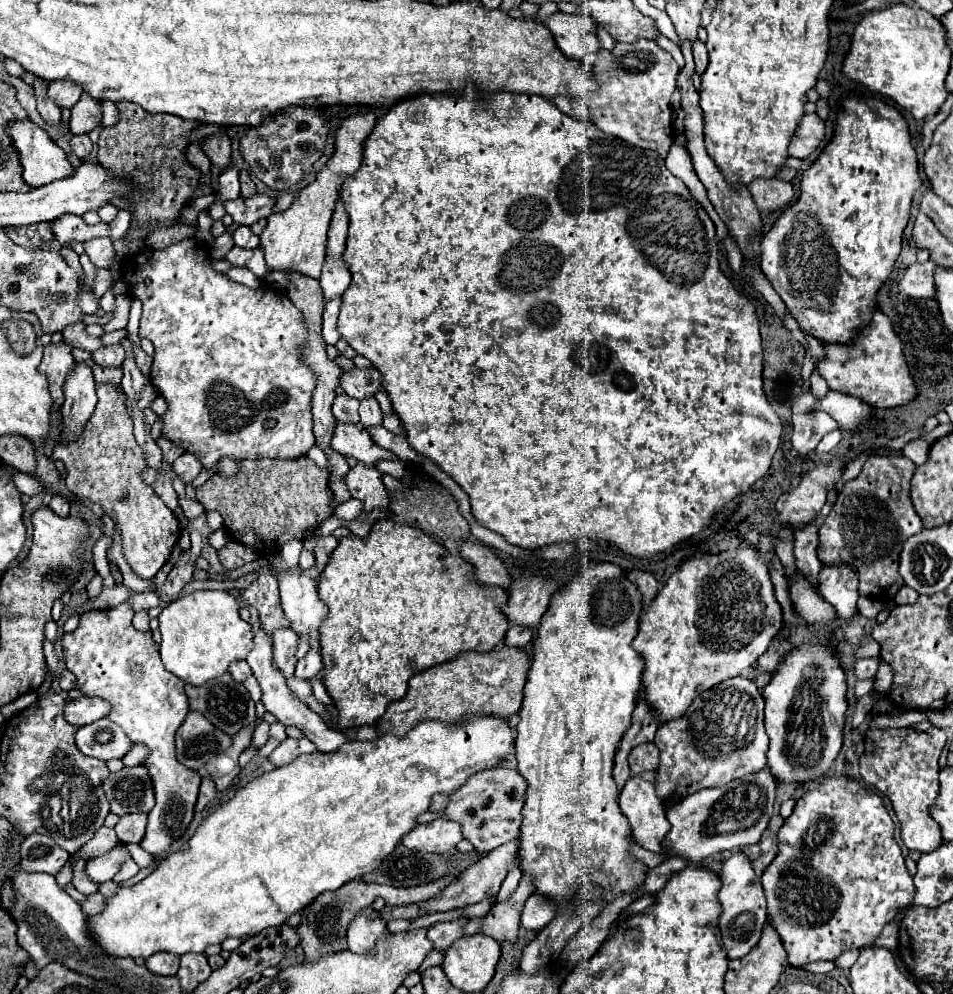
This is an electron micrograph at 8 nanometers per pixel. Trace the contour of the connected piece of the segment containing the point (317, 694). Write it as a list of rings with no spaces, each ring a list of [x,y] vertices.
[[[310,678],[310,686],[312,686],[312,694],[314,694],[314,698],[316,698],[318,702],[322,702],[322,704],[332,704],[332,698],[328,696],[328,692],[326,692],[322,680]]]

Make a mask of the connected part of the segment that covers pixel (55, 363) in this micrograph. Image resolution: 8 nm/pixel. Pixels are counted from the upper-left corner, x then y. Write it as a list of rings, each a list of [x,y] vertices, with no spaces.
[[[70,342],[44,346],[44,358],[38,370],[44,372],[50,380],[50,394],[54,400],[54,410],[60,408],[64,402],[64,382],[74,366],[76,366],[76,360],[72,356]]]

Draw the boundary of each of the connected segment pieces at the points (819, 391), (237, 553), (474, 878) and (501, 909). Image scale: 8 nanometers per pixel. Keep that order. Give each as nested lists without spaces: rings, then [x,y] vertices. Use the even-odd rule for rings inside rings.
[[[816,368],[812,372],[812,376],[810,376],[810,384],[812,384],[812,394],[816,394],[818,398],[822,398],[828,392],[828,384],[826,384],[824,378],[820,378],[820,374],[818,374]]]
[[[234,540],[228,542],[228,546],[218,552],[218,556],[220,556],[220,562],[222,562],[222,566],[224,566],[226,570],[236,570],[238,566],[242,566],[242,564],[246,564],[246,562],[256,560],[254,550],[242,546],[240,542],[234,542]]]
[[[518,840],[510,842],[510,844],[502,844],[500,848],[488,852],[482,860],[478,860],[476,864],[472,864],[468,870],[464,870],[464,874],[454,880],[450,886],[446,886],[446,890],[442,890],[438,896],[426,900],[426,902],[420,902],[420,904],[408,904],[408,906],[384,906],[384,910],[380,912],[382,920],[392,920],[392,918],[408,918],[408,920],[414,920],[418,918],[420,914],[424,912],[446,912],[446,910],[452,910],[452,908],[462,908],[462,906],[468,906],[468,904],[478,904],[482,902],[484,898],[494,898],[500,890],[500,884],[502,880],[506,878],[508,870],[512,870],[512,866],[518,866],[520,854],[518,854]]]
[[[522,874],[522,880],[516,888],[516,892],[504,902],[496,904],[486,916],[484,916],[484,926],[482,934],[492,936],[494,940],[516,940],[518,928],[520,928],[520,914],[524,908],[524,902],[534,894],[534,884],[528,874]]]

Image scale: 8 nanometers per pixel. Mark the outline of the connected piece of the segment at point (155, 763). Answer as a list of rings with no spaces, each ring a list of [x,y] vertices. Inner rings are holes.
[[[126,602],[116,608],[86,612],[80,616],[80,626],[64,634],[62,646],[66,668],[78,678],[78,688],[86,696],[108,700],[112,704],[108,718],[116,722],[132,742],[142,742],[150,748],[150,756],[144,764],[154,782],[156,806],[148,812],[148,826],[140,846],[148,854],[160,856],[192,822],[202,778],[198,772],[182,766],[174,752],[174,734],[190,712],[184,682],[162,666],[152,634],[136,630],[132,616],[134,612]],[[134,668],[142,670],[142,674],[134,676]]]

